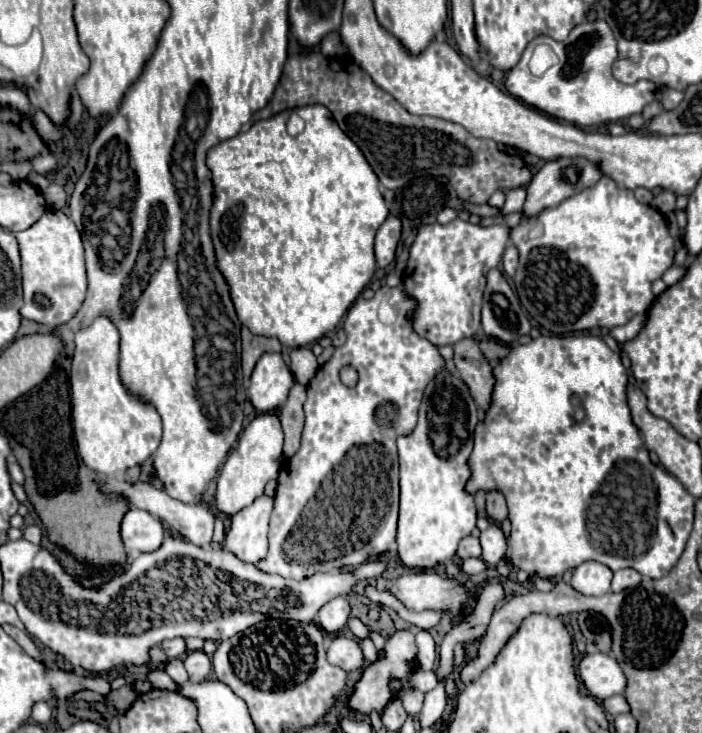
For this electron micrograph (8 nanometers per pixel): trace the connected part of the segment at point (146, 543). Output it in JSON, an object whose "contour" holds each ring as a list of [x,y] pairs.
{"contour":[[[130,508],[122,520],[122,540],[128,550],[154,552],[162,546],[162,522],[140,508]]]}

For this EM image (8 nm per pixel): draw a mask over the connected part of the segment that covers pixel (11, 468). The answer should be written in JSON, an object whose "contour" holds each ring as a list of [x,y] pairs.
{"contour":[[[12,454],[8,456],[8,472],[10,472],[10,476],[12,476],[12,480],[14,480],[16,484],[24,486],[24,482],[26,482],[26,476],[24,476],[24,472],[22,472],[20,464],[16,462],[16,458],[14,458]]]}

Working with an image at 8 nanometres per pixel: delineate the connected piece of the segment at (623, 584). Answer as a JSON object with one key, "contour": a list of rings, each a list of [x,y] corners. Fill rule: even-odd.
{"contour":[[[624,568],[614,572],[614,580],[612,580],[612,592],[622,592],[626,588],[638,586],[642,582],[640,572],[636,572],[634,568]]]}

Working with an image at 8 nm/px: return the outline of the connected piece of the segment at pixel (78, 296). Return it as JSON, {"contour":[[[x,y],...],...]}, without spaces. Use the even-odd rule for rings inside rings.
{"contour":[[[48,210],[34,226],[14,234],[22,254],[22,318],[58,328],[70,322],[80,310],[86,296],[84,246],[76,224],[60,210]]]}

